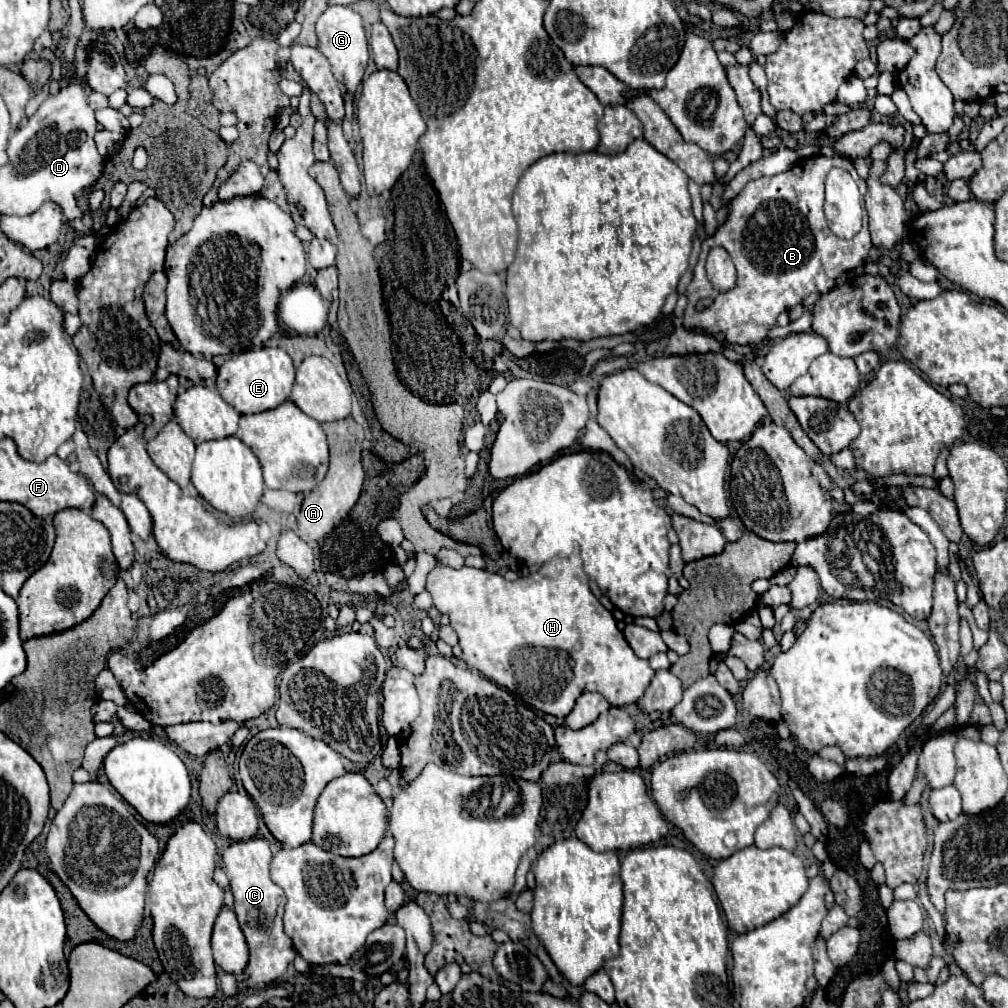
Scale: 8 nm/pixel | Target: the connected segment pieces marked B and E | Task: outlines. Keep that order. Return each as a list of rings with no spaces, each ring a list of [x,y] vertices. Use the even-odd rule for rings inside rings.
[[[824,155],[800,159],[792,169],[784,173],[760,177],[746,183],[740,195],[732,199],[724,225],[702,243],[692,281],[686,289],[686,329],[700,329],[710,335],[720,333],[730,343],[740,345],[758,343],[776,325],[780,313],[800,305],[802,299],[814,291],[828,293],[834,287],[836,277],[866,263],[868,251],[872,247],[868,235],[868,215],[864,215],[864,225],[860,233],[852,237],[852,241],[836,237],[824,217],[824,179],[832,167],[850,171],[860,187],[860,193],[866,193],[866,181],[858,177],[850,161]],[[716,245],[728,251],[738,269],[736,287],[726,293],[716,291],[704,271],[706,253]],[[706,297],[710,297],[714,303],[698,311],[696,303]]]
[[[262,347],[258,351],[246,351],[234,355],[218,369],[218,391],[226,403],[230,403],[238,413],[262,413],[282,405],[292,391],[294,383],[294,365],[286,351],[280,347]]]

